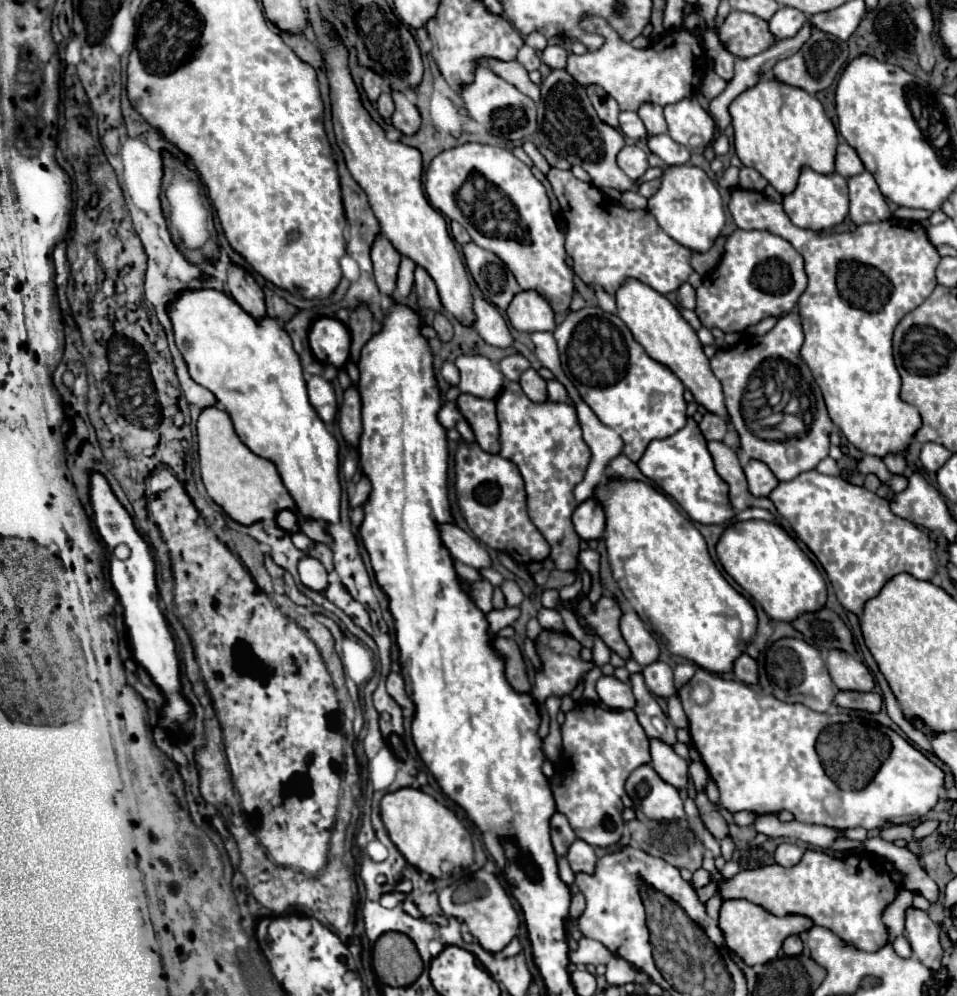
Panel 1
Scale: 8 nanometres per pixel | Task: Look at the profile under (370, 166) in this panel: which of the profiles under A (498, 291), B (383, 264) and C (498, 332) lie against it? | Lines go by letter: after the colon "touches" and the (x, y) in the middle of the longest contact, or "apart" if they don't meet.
A: touches (466, 269)
B: touches (392, 245)
C: touches (472, 304)

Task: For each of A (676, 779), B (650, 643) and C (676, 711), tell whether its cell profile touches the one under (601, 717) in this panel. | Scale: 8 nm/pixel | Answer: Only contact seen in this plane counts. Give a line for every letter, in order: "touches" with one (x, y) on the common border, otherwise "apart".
A: touches (649, 751)
B: apart
C: apart

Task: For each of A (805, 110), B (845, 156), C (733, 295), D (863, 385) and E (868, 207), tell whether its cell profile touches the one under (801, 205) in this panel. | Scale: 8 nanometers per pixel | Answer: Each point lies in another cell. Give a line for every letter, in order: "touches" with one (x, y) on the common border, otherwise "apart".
A: touches (800, 174)
B: touches (841, 175)
C: apart
D: touches (800, 226)
E: touches (848, 198)

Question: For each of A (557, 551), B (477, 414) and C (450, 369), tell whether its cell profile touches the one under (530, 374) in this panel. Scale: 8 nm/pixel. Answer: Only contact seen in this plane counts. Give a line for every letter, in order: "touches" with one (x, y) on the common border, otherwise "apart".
A: touches (528, 396)
B: apart
C: apart

